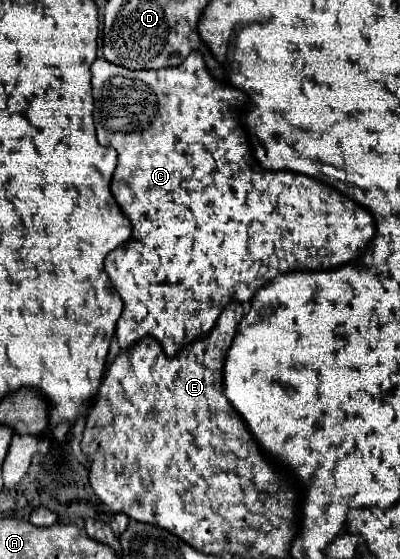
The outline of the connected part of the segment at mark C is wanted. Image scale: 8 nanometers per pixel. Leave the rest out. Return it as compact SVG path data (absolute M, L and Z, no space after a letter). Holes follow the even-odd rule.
M193 51L191 57L187 57L179 67L166 67L155 69L155 71L153 69L129 71L124 67L111 65L103 57L97 57L91 65L91 73L93 73L91 83L93 83L93 97L95 97L93 119L95 119L95 127L97 127L97 139L101 145L109 145L119 153L115 181L111 183L111 191L113 191L117 203L121 205L123 213L133 223L133 237L131 237L129 245L123 245L105 257L105 271L125 303L123 313L117 321L117 339L119 339L121 349L133 345L135 341L139 341L145 335L151 335L161 343L163 351L169 357L173 357L183 345L195 341L197 337L207 335L213 329L223 307L229 301L233 301L235 295L237 295L237 301L241 301L241 303L251 301L253 295L257 293L257 289L277 273L289 273L289 271L297 271L297 269L309 269L309 271L337 269L343 263L349 263L355 257L359 257L359 253L363 253L363 249L367 249L367 245L371 243L371 237L375 237L375 219L371 217L371 213L367 209L363 209L361 205L357 205L355 201L351 201L349 197L341 195L337 189L329 187L327 183L323 183L319 179L299 175L293 171L271 171L271 169L259 167L259 163L253 157L251 145L247 141L247 131L245 131L245 127L241 127L241 119L239 119L241 117L239 109L243 109L243 113L245 113L249 97L243 91L235 89L233 85L215 81L211 77L211 73L207 71L201 53ZM255 261L265 261L265 265L253 267Z

